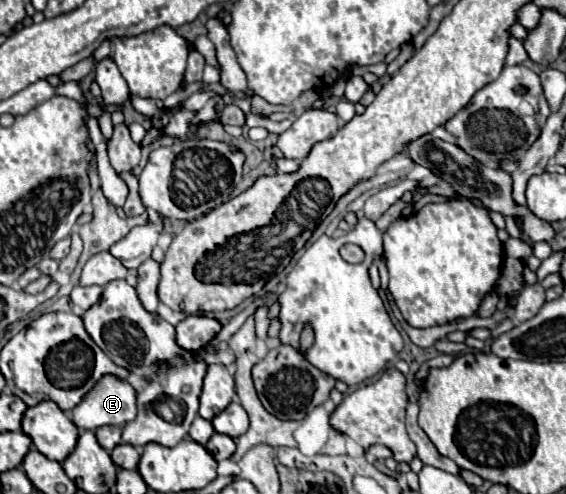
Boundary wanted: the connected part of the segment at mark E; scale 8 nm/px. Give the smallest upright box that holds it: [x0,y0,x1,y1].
[74,375,138,431]

